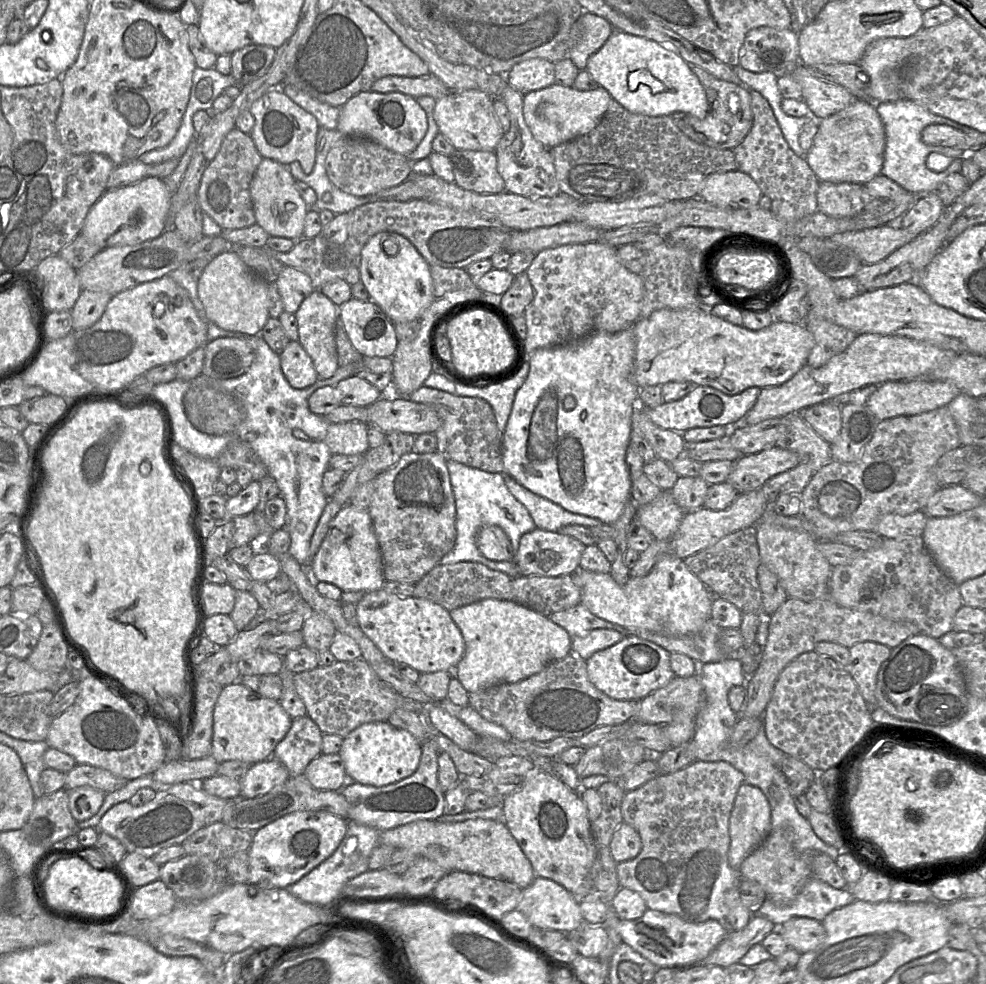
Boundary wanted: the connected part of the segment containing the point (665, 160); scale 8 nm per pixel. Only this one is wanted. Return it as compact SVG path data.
M614 99L599 124L588 134L550 148L560 193L580 202L624 201L647 194L668 200L698 197L703 181L712 173L736 170L733 149L717 149L686 136L671 116L646 116L626 110Z

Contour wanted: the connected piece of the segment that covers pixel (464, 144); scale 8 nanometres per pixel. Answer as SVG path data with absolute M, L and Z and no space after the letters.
M478 90L451 92L436 100L433 115L439 132L458 150L494 152L505 133L499 125L493 99Z

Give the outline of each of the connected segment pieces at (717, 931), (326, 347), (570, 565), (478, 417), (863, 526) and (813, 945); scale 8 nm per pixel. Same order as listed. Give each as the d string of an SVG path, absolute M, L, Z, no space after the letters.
M646 909L636 920L620 919L618 932L622 941L657 968L689 967L700 963L726 937L727 928L723 922L707 920L702 923L690 923L677 915Z
M314 290L302 301L295 312L295 317L298 326L298 341L312 359L318 378L327 379L332 377L339 367L335 343L338 306L320 290Z
M536 528L521 536L512 562L518 567L520 576L572 575L579 569L580 558L586 547L582 542L568 535Z
M425 386L416 389L407 398L412 402L430 406L438 414L441 424L434 435L437 440L437 452L446 461L455 461L490 473L504 471L503 432L499 430L493 409L487 401L457 396Z
M947 406L917 415L897 416L880 421L871 440L860 457L849 463L832 461L813 473L800 494L801 516L819 527L835 534L847 531L874 531L879 520L886 514L902 515L921 511L930 497L940 489L934 467L941 456L961 445L958 428Z
M808 917L791 918L775 930L781 934L787 947L800 954L815 950L825 939L822 923Z

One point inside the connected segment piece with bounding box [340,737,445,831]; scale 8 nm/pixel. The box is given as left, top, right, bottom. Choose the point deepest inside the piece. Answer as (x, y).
(418, 797)

